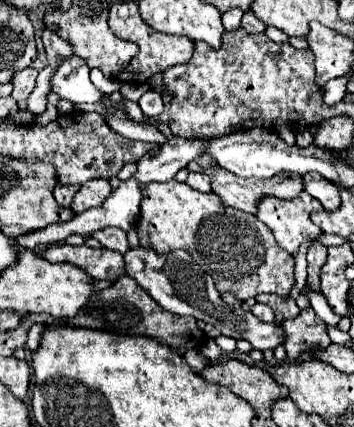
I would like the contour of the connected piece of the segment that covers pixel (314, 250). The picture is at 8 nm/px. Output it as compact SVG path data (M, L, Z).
M314 241L310 247L308 247L308 283L306 287L302 289L302 293L308 293L310 289L320 289L320 267L324 265L324 259L326 259L326 247L320 243L320 241Z

